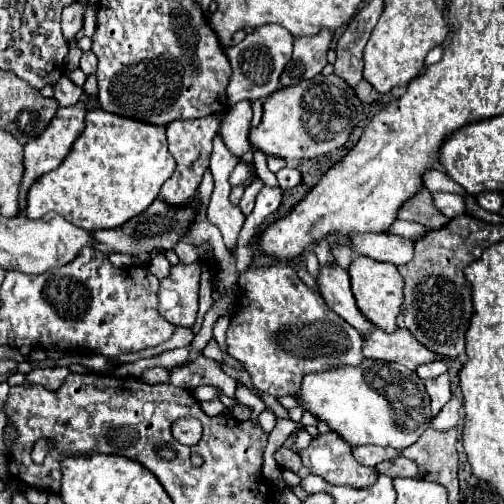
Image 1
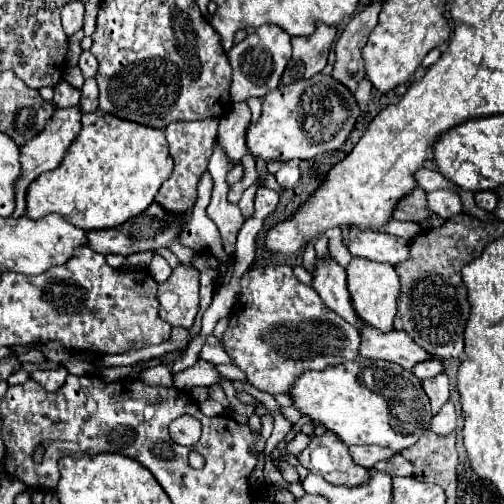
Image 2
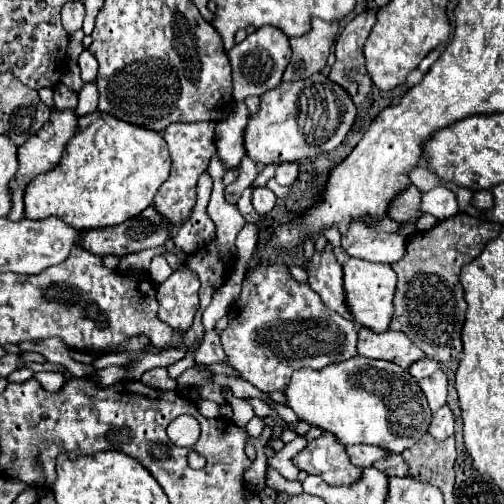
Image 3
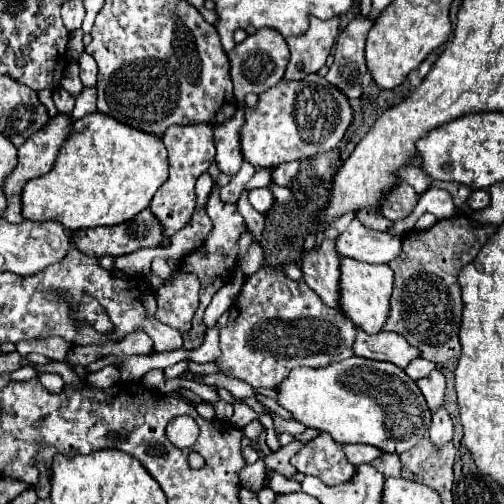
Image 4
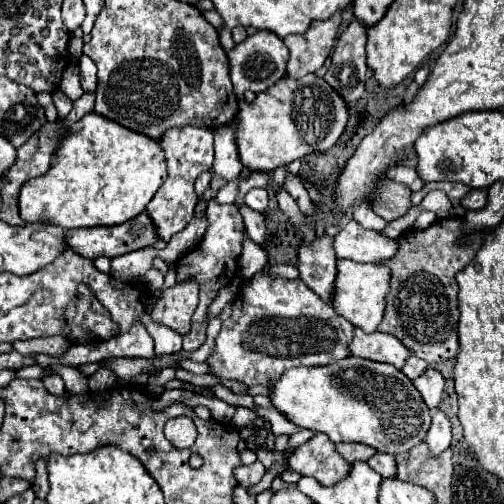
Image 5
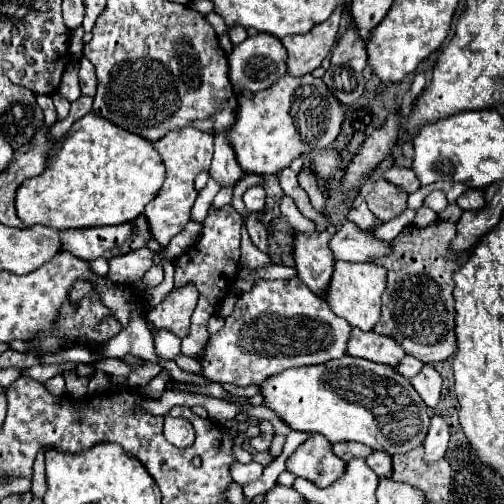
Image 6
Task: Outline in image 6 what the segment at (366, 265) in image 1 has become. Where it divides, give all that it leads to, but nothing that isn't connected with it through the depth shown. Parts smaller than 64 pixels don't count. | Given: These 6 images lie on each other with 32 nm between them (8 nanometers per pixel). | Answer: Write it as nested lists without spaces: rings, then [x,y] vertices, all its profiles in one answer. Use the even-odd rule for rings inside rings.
[[[336,262],[336,268],[332,272],[332,280],[328,284],[328,292],[324,292],[324,300],[328,306],[332,306],[332,312],[340,318],[344,318],[352,328],[372,330],[372,326],[380,318],[380,296],[386,288],[386,268],[364,262]]]

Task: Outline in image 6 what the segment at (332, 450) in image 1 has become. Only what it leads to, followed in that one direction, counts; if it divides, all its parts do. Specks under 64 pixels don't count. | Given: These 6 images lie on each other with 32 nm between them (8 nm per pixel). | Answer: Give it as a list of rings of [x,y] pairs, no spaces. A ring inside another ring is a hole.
[[[310,434],[308,440],[286,460],[286,470],[300,478],[312,480],[318,488],[330,486],[344,472],[344,460],[334,456],[330,446],[332,444],[324,436]]]

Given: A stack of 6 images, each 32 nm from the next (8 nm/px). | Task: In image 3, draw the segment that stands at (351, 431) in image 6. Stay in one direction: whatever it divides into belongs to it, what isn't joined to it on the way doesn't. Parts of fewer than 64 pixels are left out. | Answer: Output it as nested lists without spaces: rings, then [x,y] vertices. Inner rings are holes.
[[[354,356],[322,370],[302,368],[284,388],[284,404],[298,420],[332,432],[340,444],[376,444],[402,454],[426,432],[432,418],[418,382],[398,364]]]

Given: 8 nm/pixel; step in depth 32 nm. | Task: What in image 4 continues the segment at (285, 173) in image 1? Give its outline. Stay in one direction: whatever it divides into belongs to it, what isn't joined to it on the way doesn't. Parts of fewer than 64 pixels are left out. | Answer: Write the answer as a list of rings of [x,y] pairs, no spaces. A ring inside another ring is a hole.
[[[300,162],[282,164],[282,166],[278,166],[278,168],[272,172],[272,180],[274,180],[278,186],[288,186],[288,182],[290,182],[292,178],[296,178],[298,168],[300,168]]]

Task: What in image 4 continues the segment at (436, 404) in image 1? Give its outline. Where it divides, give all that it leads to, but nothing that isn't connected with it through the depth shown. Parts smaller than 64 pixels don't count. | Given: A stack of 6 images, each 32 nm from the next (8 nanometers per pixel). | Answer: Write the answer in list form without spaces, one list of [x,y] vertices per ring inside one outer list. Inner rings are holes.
[[[432,370],[428,376],[416,380],[416,386],[426,398],[426,404],[430,410],[438,410],[444,400],[444,390],[446,390],[446,378],[440,370]]]

